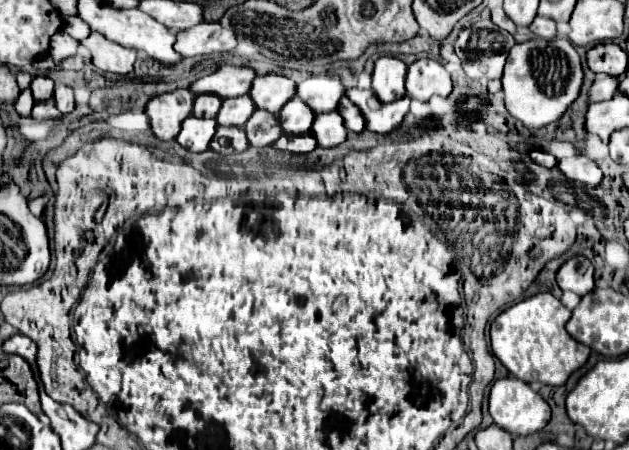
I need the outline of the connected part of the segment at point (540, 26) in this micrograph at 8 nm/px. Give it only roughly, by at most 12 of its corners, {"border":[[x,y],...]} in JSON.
{"border":[[537,16],[529,30],[541,38],[555,38],[555,20]]}

